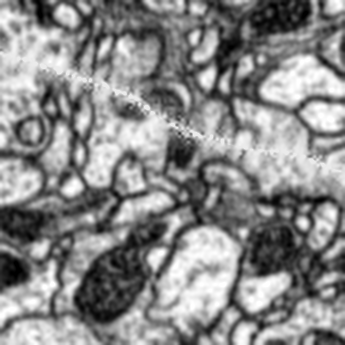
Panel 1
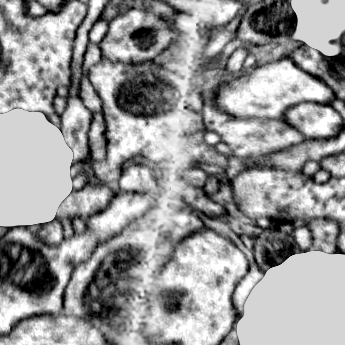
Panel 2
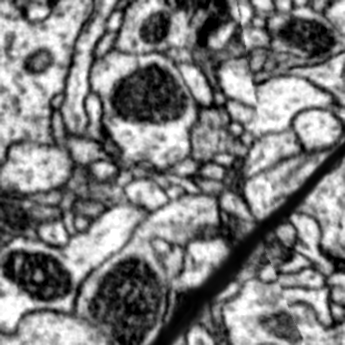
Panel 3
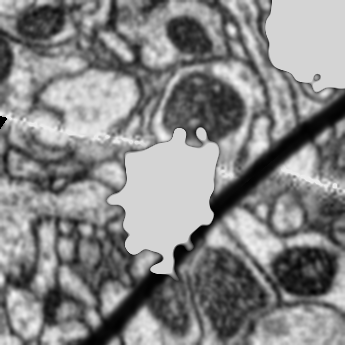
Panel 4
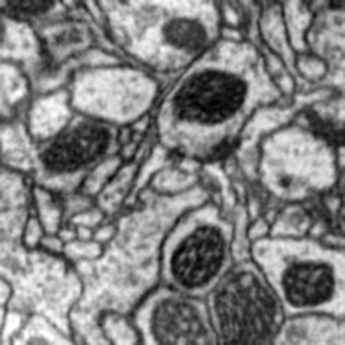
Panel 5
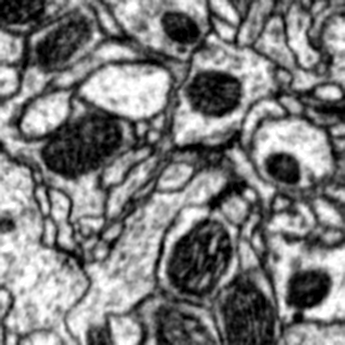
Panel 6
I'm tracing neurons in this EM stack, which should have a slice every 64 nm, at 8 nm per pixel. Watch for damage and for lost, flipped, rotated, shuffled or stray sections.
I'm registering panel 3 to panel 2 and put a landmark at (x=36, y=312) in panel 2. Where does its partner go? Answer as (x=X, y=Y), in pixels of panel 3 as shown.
(x=45, y=309)

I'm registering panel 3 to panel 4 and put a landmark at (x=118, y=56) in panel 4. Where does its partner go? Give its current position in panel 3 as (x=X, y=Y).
(x=227, y=42)

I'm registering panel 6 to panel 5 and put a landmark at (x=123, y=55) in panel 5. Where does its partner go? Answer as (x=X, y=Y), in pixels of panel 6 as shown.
(x=126, y=45)

